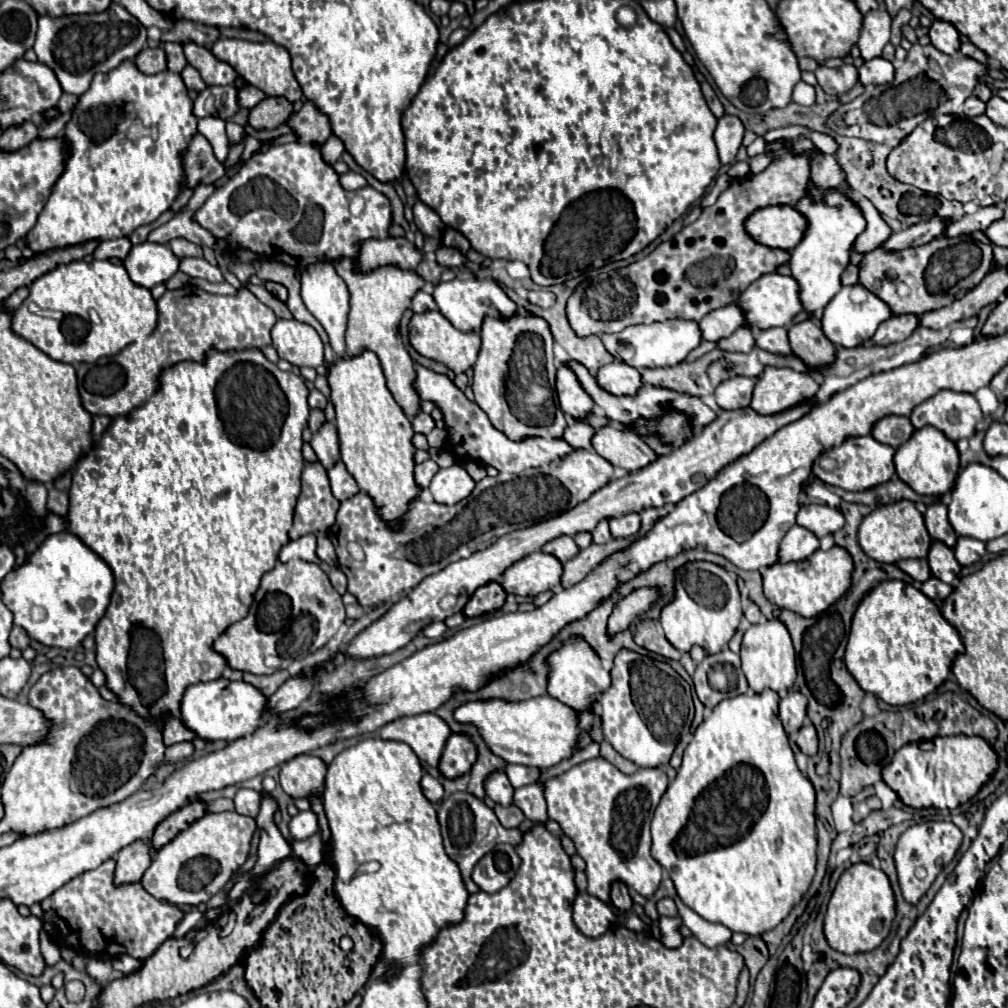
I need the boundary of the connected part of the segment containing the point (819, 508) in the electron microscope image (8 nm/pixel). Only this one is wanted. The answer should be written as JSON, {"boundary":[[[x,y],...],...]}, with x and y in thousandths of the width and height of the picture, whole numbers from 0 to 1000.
{"boundary":[[[804,500],[794,504],[790,518],[815,534],[837,522],[837,510],[833,508],[833,504],[825,504],[819,500]]]}

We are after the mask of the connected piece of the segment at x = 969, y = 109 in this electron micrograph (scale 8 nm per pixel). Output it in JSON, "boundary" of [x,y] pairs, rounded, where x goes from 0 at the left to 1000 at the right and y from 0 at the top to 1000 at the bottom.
{"boundary":[[[962,95],[962,97],[956,101],[956,113],[961,117],[976,113],[976,109],[978,109],[978,103],[976,103],[972,97],[968,97],[968,95]]]}

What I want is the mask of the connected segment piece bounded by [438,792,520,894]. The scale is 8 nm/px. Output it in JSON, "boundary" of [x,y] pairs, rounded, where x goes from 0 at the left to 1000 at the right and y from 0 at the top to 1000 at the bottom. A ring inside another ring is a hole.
{"boundary":[[[452,786],[452,788],[444,790],[435,800],[435,815],[438,819],[440,841],[442,841],[444,849],[456,859],[456,865],[460,867],[460,873],[462,873],[462,881],[468,887],[476,885],[476,881],[466,873],[466,865],[472,859],[472,855],[496,835],[506,835],[506,837],[516,835],[516,825],[514,823],[502,823],[494,815],[490,804],[484,802],[476,792],[468,790],[466,786]]]}

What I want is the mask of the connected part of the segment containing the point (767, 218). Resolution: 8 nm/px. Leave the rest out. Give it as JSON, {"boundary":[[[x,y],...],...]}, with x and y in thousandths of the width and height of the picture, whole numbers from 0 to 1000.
{"boundary":[[[760,204],[746,210],[738,226],[752,242],[782,250],[796,238],[800,218],[786,204]]]}

